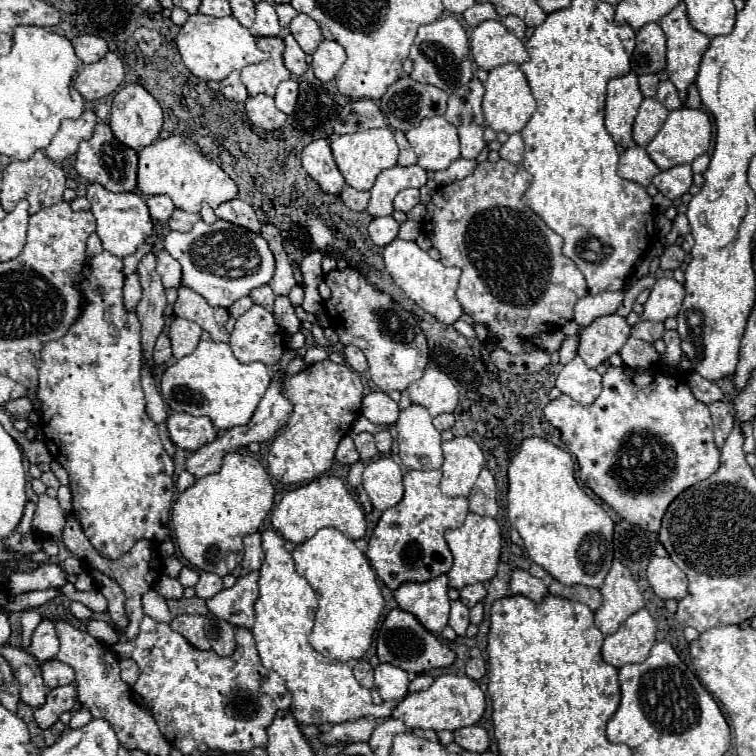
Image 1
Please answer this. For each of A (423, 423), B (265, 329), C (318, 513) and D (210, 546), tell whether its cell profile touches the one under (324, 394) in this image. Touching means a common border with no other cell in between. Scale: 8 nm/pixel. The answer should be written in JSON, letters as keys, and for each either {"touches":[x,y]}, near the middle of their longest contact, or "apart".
{"A":"apart","B":"apart","C":{"touches":[308,481]},"D":{"touches":[268,473]}}

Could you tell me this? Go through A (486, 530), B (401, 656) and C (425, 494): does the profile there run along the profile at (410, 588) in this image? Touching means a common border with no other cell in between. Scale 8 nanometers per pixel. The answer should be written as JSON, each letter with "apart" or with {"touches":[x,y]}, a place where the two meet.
{"A":{"touches":[447,581]},"B":{"touches":[418,621]},"C":{"touches":[418,581]}}

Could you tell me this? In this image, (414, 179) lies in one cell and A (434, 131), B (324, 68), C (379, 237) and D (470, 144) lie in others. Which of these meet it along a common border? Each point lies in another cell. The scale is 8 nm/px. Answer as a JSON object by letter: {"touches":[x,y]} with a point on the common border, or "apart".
{"A":{"touches":[421,166]},"B":"apart","C":{"touches":[382,215]},"D":"apart"}

